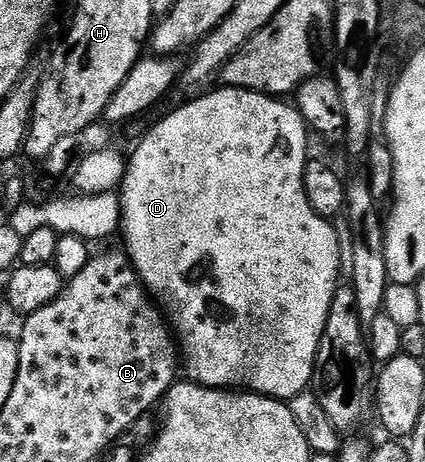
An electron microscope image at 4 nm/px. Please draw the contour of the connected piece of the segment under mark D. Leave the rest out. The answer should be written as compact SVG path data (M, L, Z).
M222 87L217 90L212 92L211 95L202 95L199 99L194 99L191 103L184 104L179 111L174 111L167 119L160 120L143 137L142 144L135 149L134 155L132 151L126 164L126 176L123 177L120 184L120 236L122 235L123 241L126 242L124 244L124 250L129 255L134 270L142 278L142 286L146 288L147 292L153 293L156 296L157 302L160 304L161 310L164 312L173 334L176 336L176 343L180 348L180 359L184 364L185 374L187 371L190 374L187 376L193 382L203 387L245 389L247 392L255 395L264 395L268 399L289 401L294 399L298 394L305 392L311 386L314 377L314 362L316 361L318 346L320 345L320 337L324 333L324 325L328 321L328 309L332 305L334 291L340 285L340 279L338 279L338 275L342 271L340 265L340 245L336 241L333 222L320 218L312 209L312 205L308 205L308 197L304 193L304 169L308 162L308 154L306 155L306 135L308 136L308 128L301 111L298 110L297 106L290 104L289 107L286 104L289 102L283 101L281 98L272 95L262 95L258 91L241 91L235 87Z

